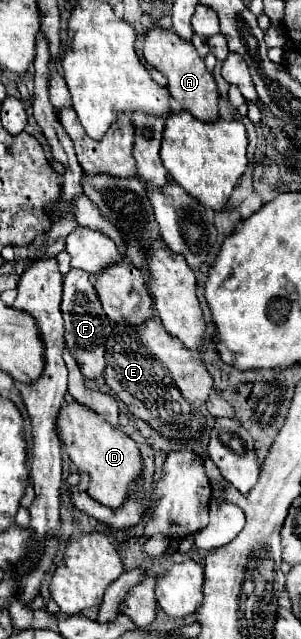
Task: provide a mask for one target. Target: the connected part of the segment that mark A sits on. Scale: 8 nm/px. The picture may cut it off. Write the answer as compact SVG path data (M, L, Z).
M153 26L147 34L145 34L145 44L143 44L143 58L149 66L157 68L161 74L167 76L169 80L169 94L173 100L177 100L181 104L183 110L191 112L195 118L199 118L201 122L213 122L219 118L219 108L217 108L217 86L213 80L213 74L205 68L203 58L199 58L197 50L191 46L191 42L181 40L173 30L161 28L161 26Z

